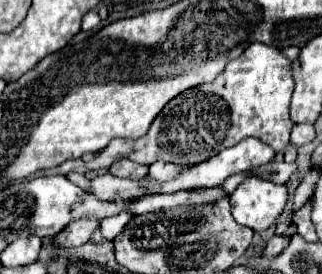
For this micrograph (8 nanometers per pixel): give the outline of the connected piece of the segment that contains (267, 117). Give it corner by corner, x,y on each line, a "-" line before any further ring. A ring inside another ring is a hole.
255,42
243,52
243,56
231,60
217,80
189,88
175,96
159,112
145,136
135,140
111,140
103,152
89,158
85,164
89,170
109,168
115,160
121,158
129,158
147,166
155,160
199,164
249,136
263,140
275,152
285,151
295,125
289,114
295,88
291,66
293,62
279,48

